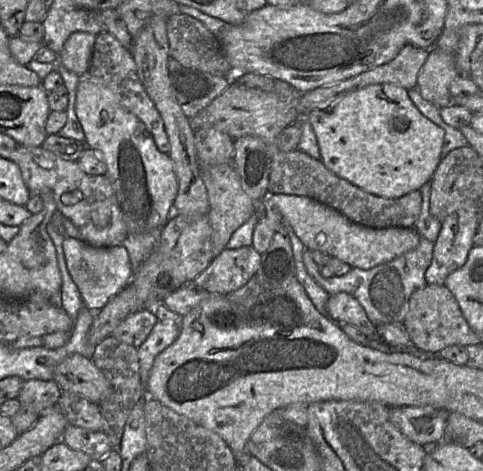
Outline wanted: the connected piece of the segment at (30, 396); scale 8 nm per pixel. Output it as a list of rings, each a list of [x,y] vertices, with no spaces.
[[[32,379],[24,381],[17,399],[21,406],[28,407],[39,415],[58,405],[61,388],[54,380]]]

